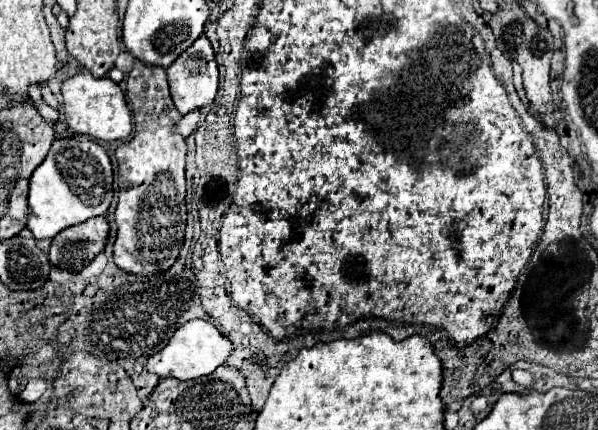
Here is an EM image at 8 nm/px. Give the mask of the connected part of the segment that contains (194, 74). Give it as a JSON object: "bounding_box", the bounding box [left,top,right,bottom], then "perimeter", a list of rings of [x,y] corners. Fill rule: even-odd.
{"bounding_box":[167,36,219,114],"perimeter":[[[201,36],[199,40],[193,42],[189,50],[185,50],[169,68],[167,68],[167,78],[169,78],[169,88],[173,102],[181,114],[189,114],[193,110],[199,110],[215,100],[217,94],[217,84],[219,84],[219,72],[217,72],[217,62],[215,54],[211,48],[211,42],[207,36]]]}

